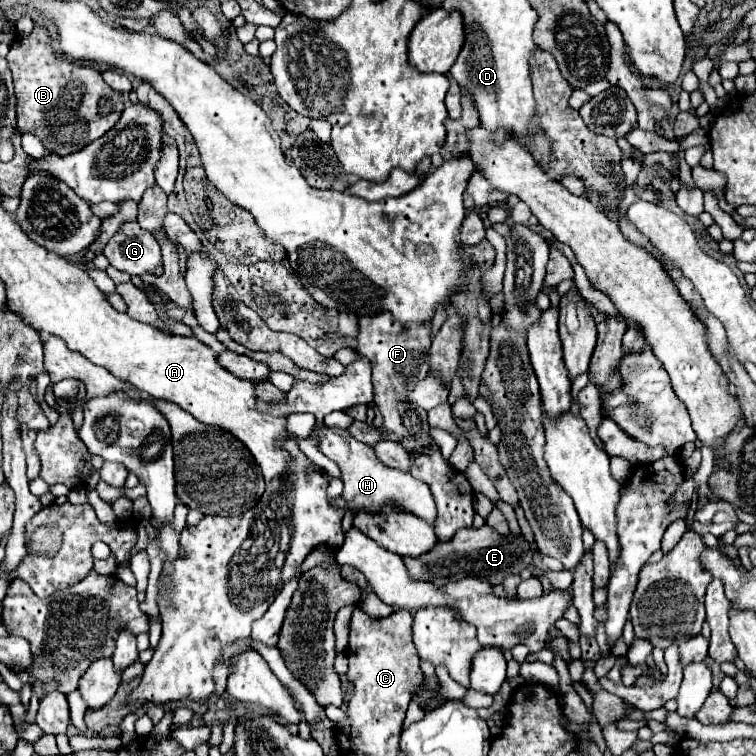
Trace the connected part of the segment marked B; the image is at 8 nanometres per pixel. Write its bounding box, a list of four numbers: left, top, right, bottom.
[7,24,129,156]

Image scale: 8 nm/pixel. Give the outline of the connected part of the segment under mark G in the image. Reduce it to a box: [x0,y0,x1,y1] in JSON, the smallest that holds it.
[103,222,161,274]

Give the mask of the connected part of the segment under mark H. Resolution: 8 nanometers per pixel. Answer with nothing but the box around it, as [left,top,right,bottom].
[319,428,437,533]

